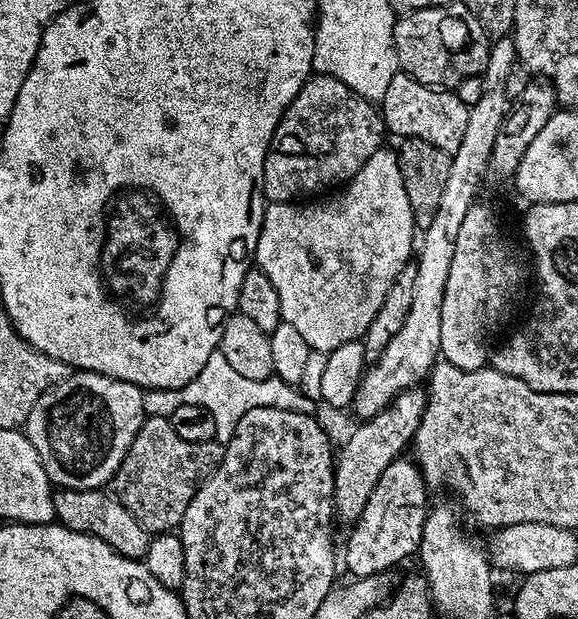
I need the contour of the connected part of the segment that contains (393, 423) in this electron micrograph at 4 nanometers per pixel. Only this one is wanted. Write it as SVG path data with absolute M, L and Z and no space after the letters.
M420 386L410 387L395 396L389 405L375 414L373 418L360 422L359 426L344 443L340 453L338 450L334 466L334 516L348 523L354 524L359 520L361 512L365 509L365 504L369 501L369 496L372 495L373 489L377 485L377 480L385 468L389 467L389 463L398 460L400 453L407 445L415 438L417 427L420 426L421 415L424 414L425 403L427 402L426 390Z

